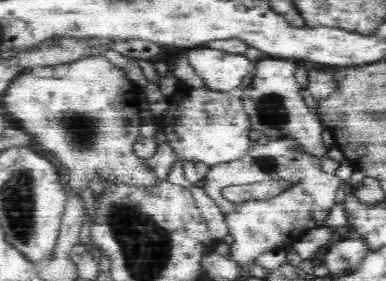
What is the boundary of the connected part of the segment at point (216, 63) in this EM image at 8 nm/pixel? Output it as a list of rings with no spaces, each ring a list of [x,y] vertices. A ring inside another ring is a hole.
[[[205,46],[191,48],[186,56],[202,78],[203,85],[219,92],[240,88],[244,77],[254,69],[255,64],[244,54],[218,51]]]

